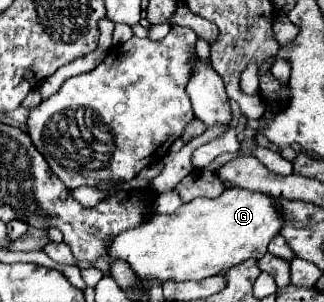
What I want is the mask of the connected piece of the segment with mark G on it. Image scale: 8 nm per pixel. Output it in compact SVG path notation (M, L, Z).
M225 189L217 199L199 197L183 203L171 215L153 215L141 227L117 235L109 245L113 259L129 263L139 279L147 281L201 281L225 273L247 259L261 259L269 241L281 231L283 219L269 195L247 189Z

